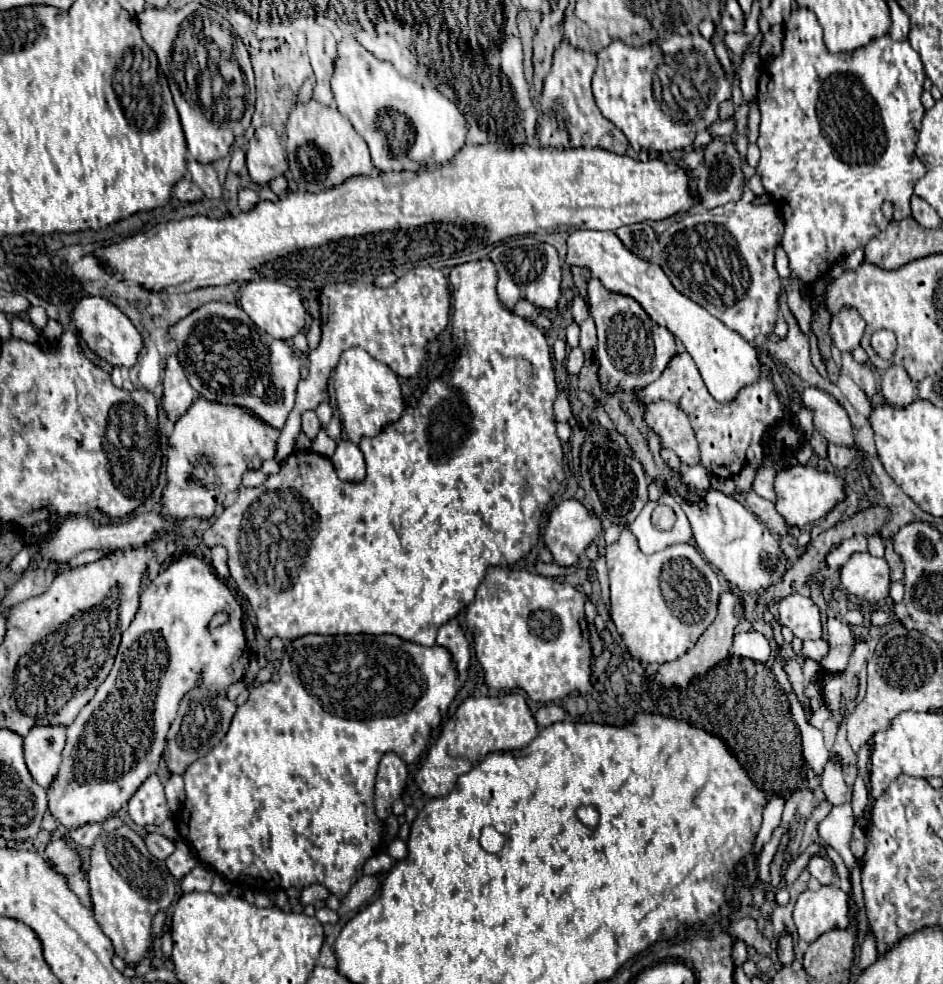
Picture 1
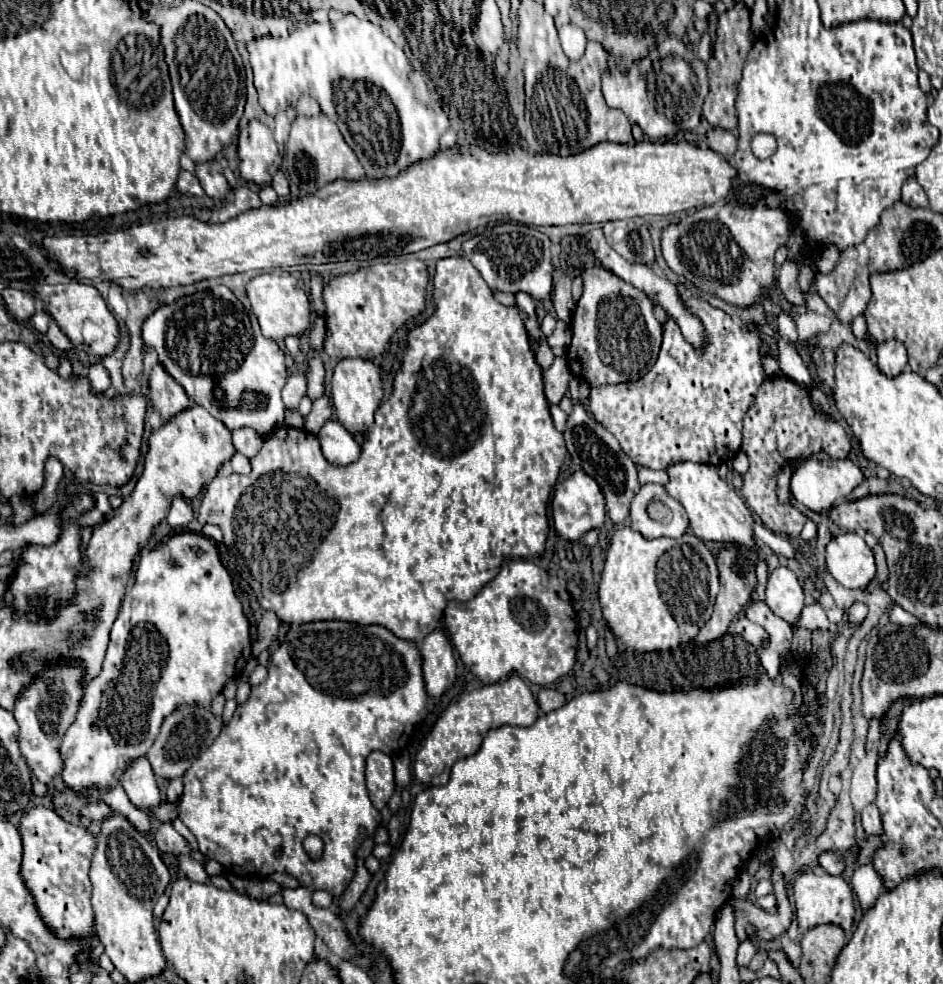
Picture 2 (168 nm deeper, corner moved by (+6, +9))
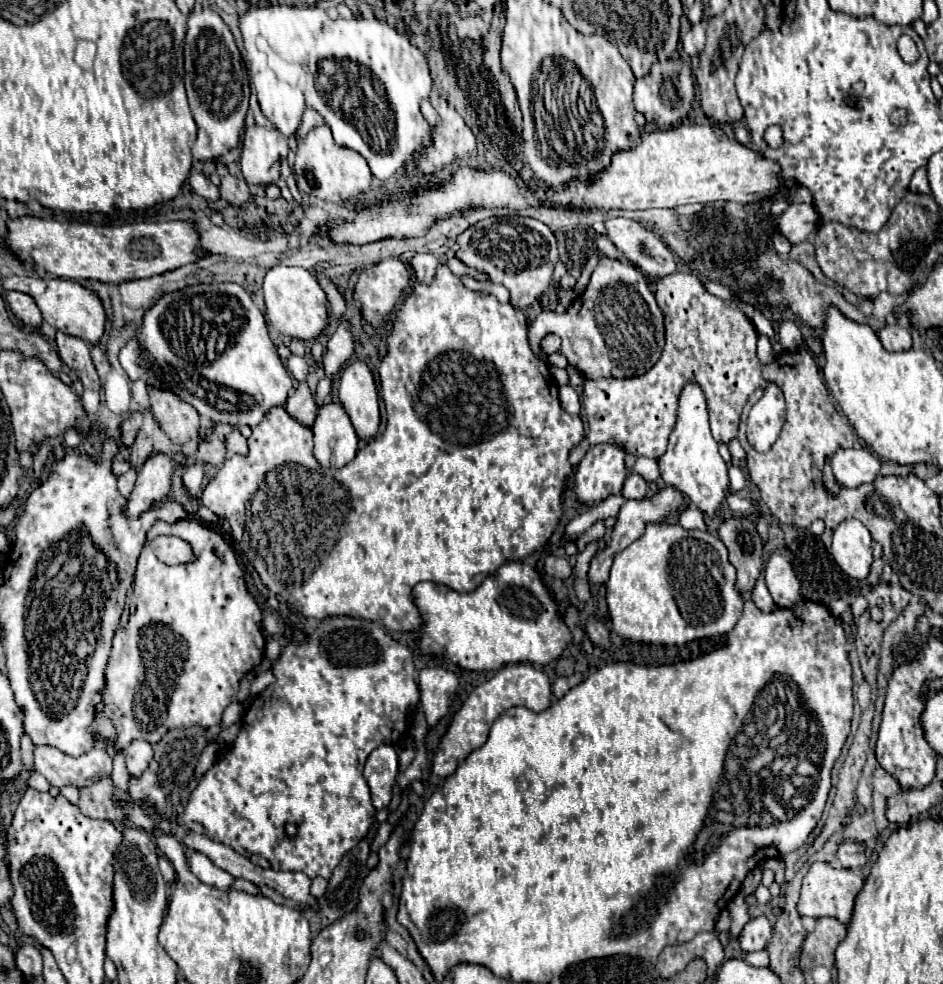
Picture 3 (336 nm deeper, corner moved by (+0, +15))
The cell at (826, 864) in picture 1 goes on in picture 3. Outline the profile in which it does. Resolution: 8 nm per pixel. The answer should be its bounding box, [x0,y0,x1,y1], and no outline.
[838,842,866,870]

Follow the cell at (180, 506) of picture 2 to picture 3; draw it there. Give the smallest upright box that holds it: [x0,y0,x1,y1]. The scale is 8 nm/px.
[182,464,204,496]

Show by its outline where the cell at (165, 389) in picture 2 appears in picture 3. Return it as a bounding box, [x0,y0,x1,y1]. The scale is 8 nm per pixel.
[148,388,200,446]

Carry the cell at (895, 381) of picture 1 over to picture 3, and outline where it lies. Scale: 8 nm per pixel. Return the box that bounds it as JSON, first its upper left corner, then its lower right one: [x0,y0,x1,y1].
[878,324,912,352]

